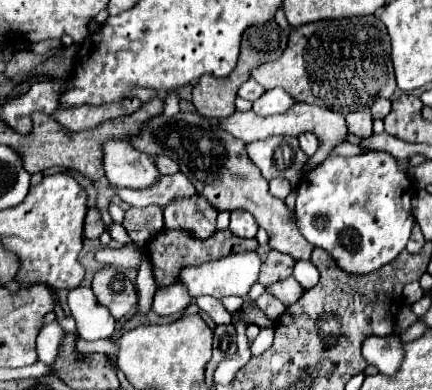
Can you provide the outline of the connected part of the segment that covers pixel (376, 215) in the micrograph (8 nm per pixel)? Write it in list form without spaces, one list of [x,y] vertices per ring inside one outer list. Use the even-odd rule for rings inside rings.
[[[367,151],[355,157],[327,157],[321,165],[311,169],[297,185],[295,219],[299,233],[313,245],[323,247],[345,273],[371,273],[393,261],[407,245],[415,215],[411,209],[411,177],[399,169],[395,157],[387,151]],[[367,191],[375,191],[375,197],[367,197]]]

